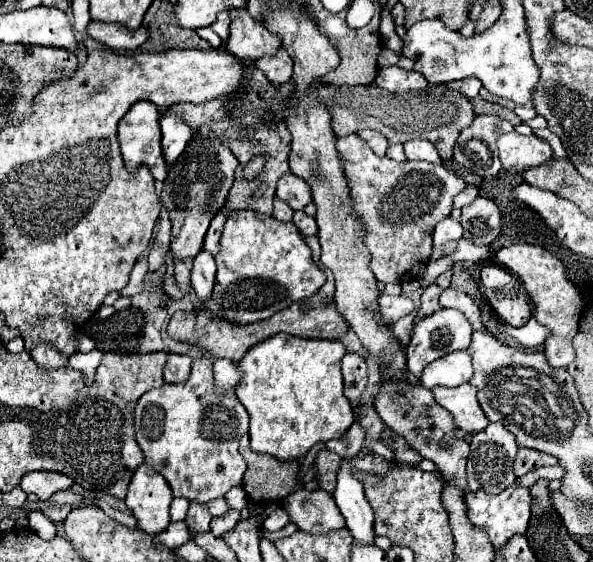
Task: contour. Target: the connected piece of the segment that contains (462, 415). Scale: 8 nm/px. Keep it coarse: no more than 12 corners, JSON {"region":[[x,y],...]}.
{"region":[[472,384],[434,388],[456,428],[476,434],[490,424]]}

